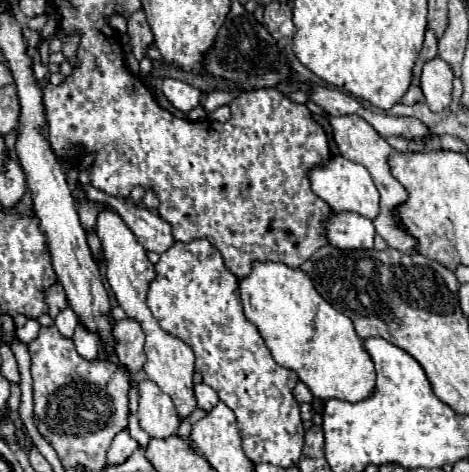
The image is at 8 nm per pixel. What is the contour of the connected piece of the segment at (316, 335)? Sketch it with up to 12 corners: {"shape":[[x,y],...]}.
{"shape":[[254,261],[246,319],[314,397],[356,403],[376,371],[304,271]]}

